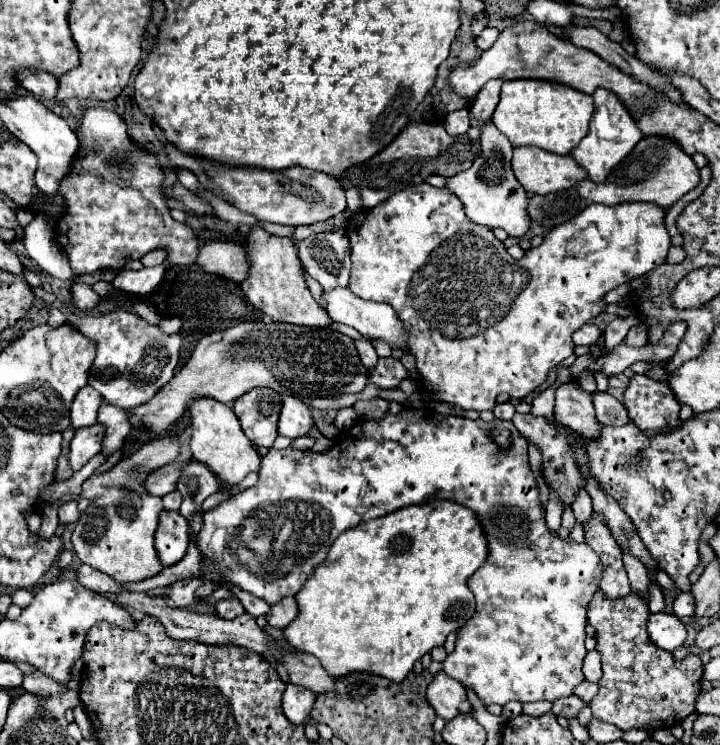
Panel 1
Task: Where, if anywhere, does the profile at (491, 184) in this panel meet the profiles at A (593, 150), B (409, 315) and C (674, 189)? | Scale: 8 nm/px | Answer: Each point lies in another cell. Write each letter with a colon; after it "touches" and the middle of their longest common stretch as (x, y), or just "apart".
A: apart
B: touches (464, 209)
C: touches (526, 209)

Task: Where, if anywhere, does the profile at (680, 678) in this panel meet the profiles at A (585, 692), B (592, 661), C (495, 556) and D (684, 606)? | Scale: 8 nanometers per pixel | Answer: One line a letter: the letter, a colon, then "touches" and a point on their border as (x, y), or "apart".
A: touches (594, 695)
B: touches (600, 664)
C: touches (587, 607)
D: apart

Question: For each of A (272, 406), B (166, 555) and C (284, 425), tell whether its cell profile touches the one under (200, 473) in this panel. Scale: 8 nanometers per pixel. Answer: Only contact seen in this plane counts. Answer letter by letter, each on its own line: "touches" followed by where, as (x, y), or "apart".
A: apart
B: touches (182, 515)
C: apart

